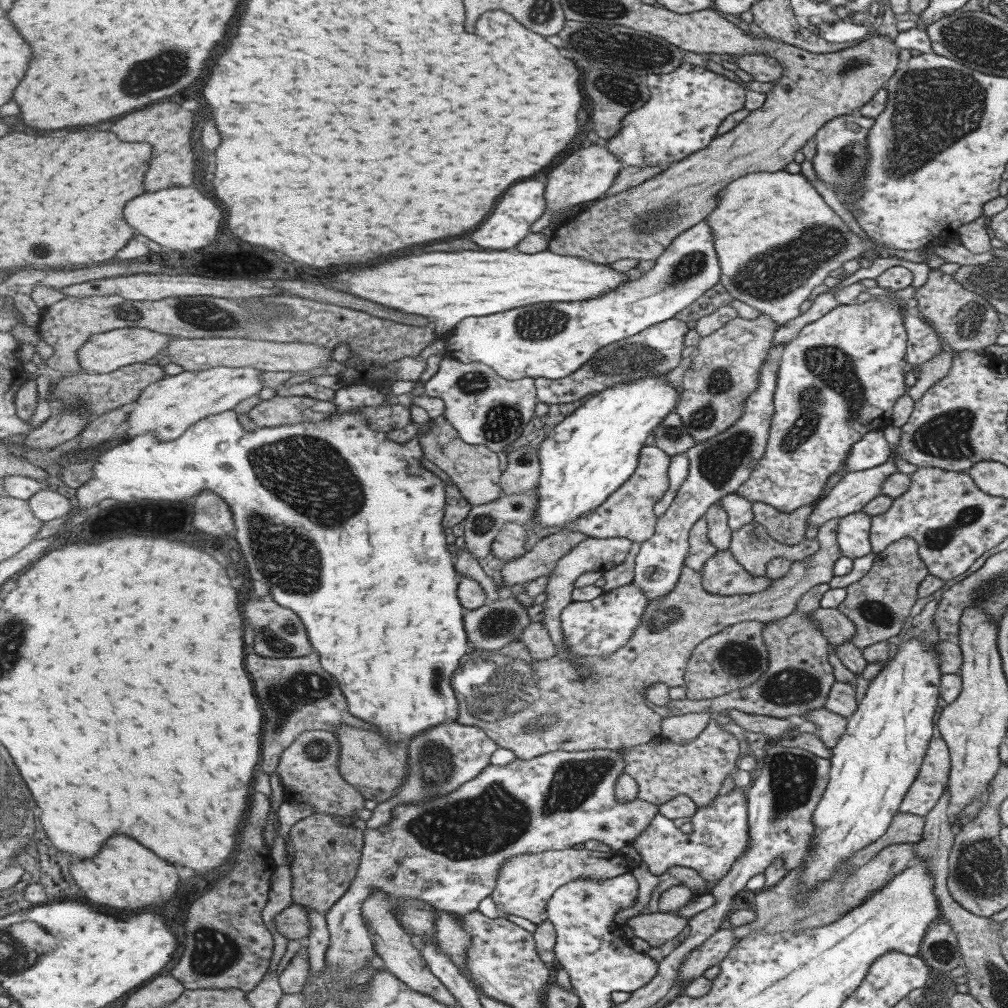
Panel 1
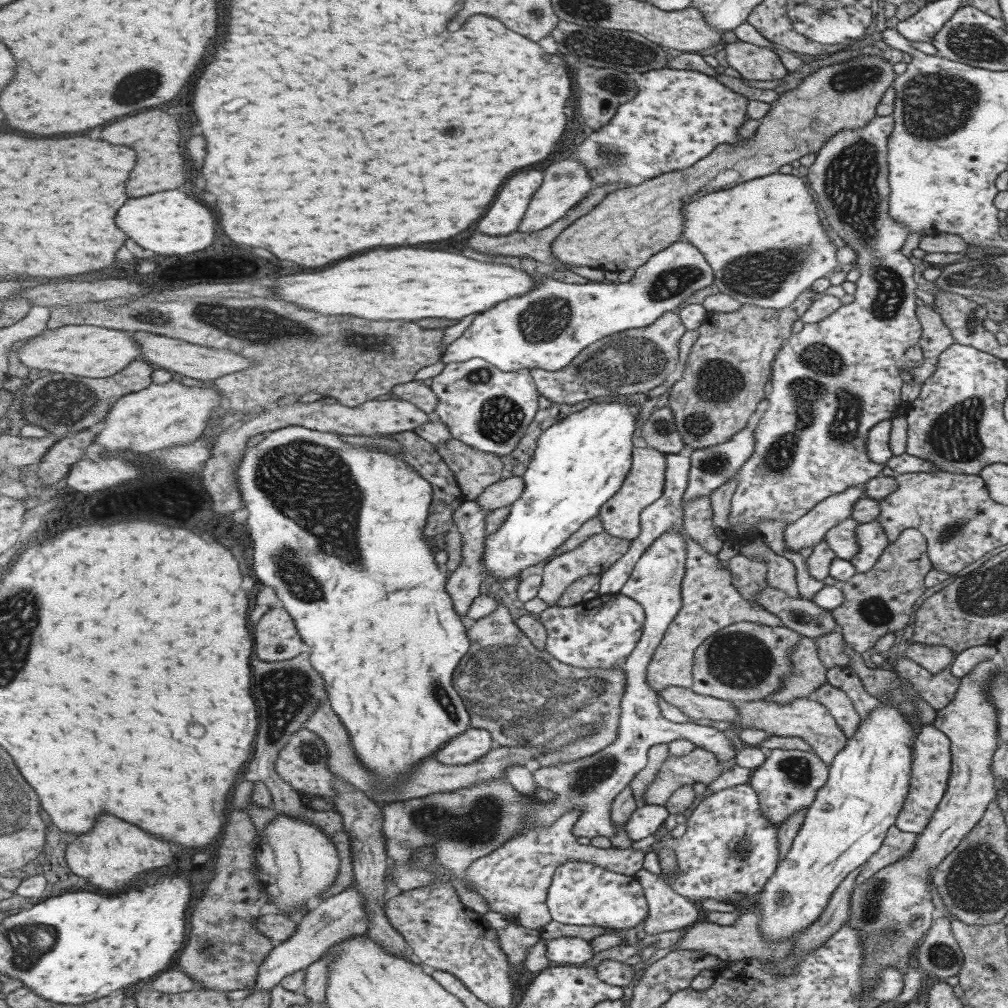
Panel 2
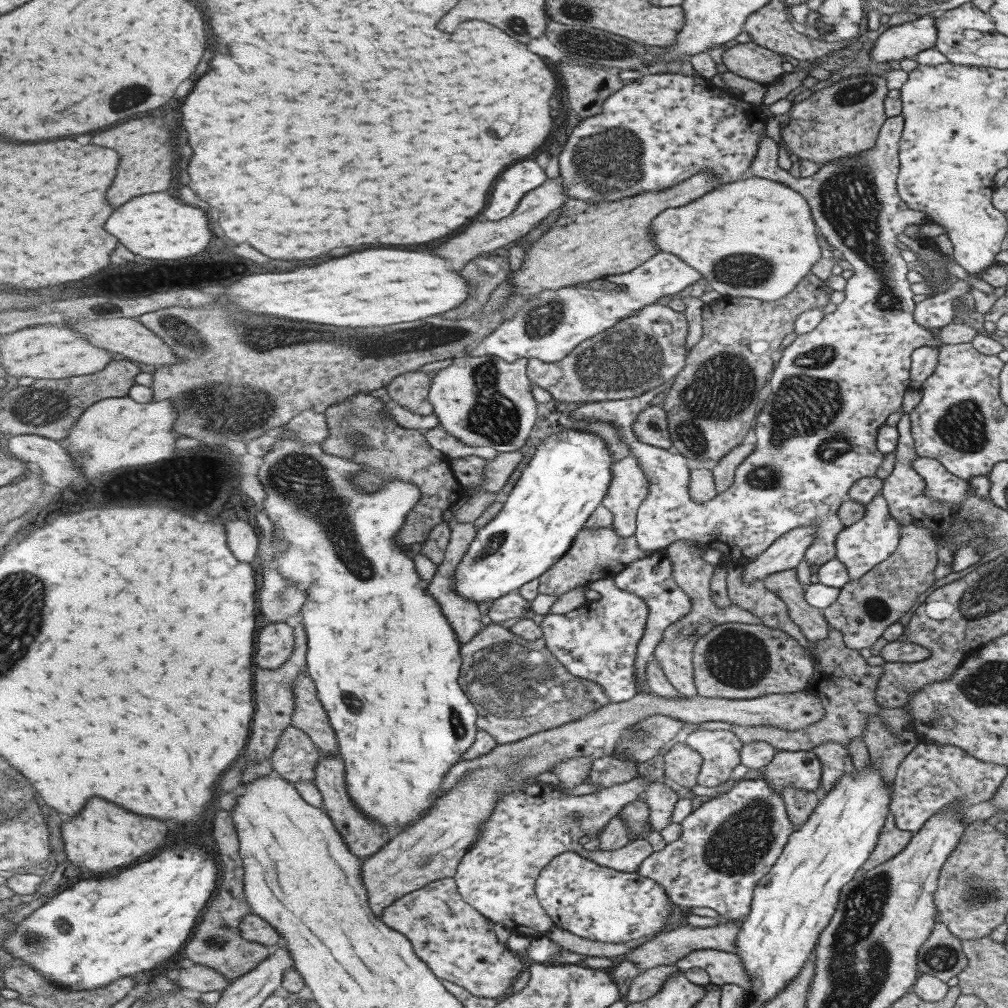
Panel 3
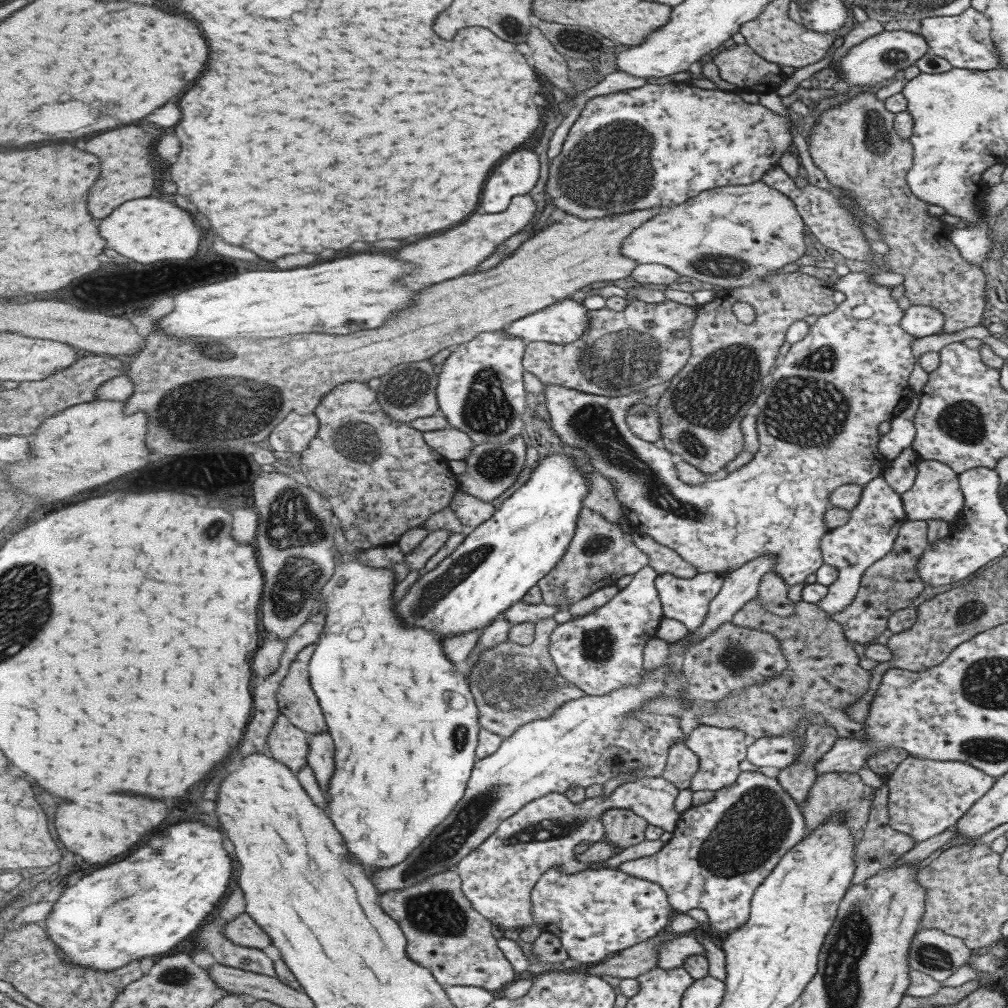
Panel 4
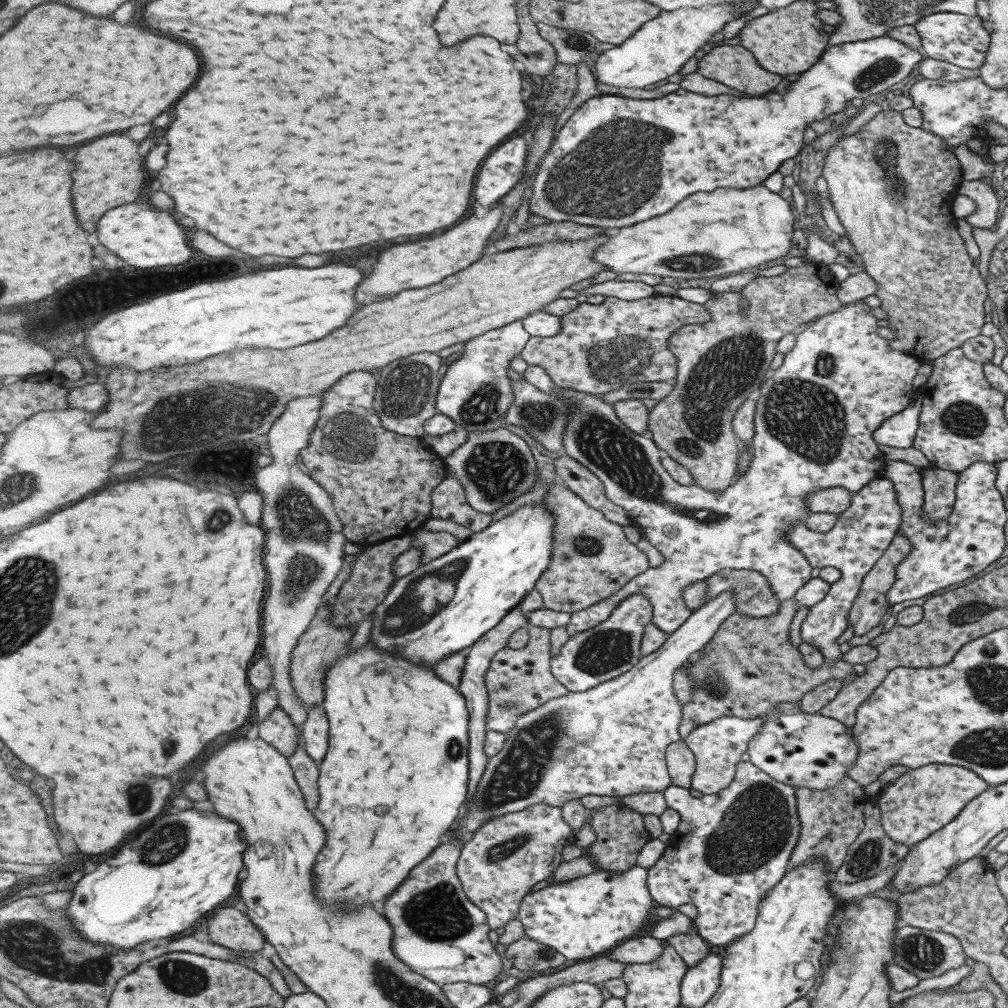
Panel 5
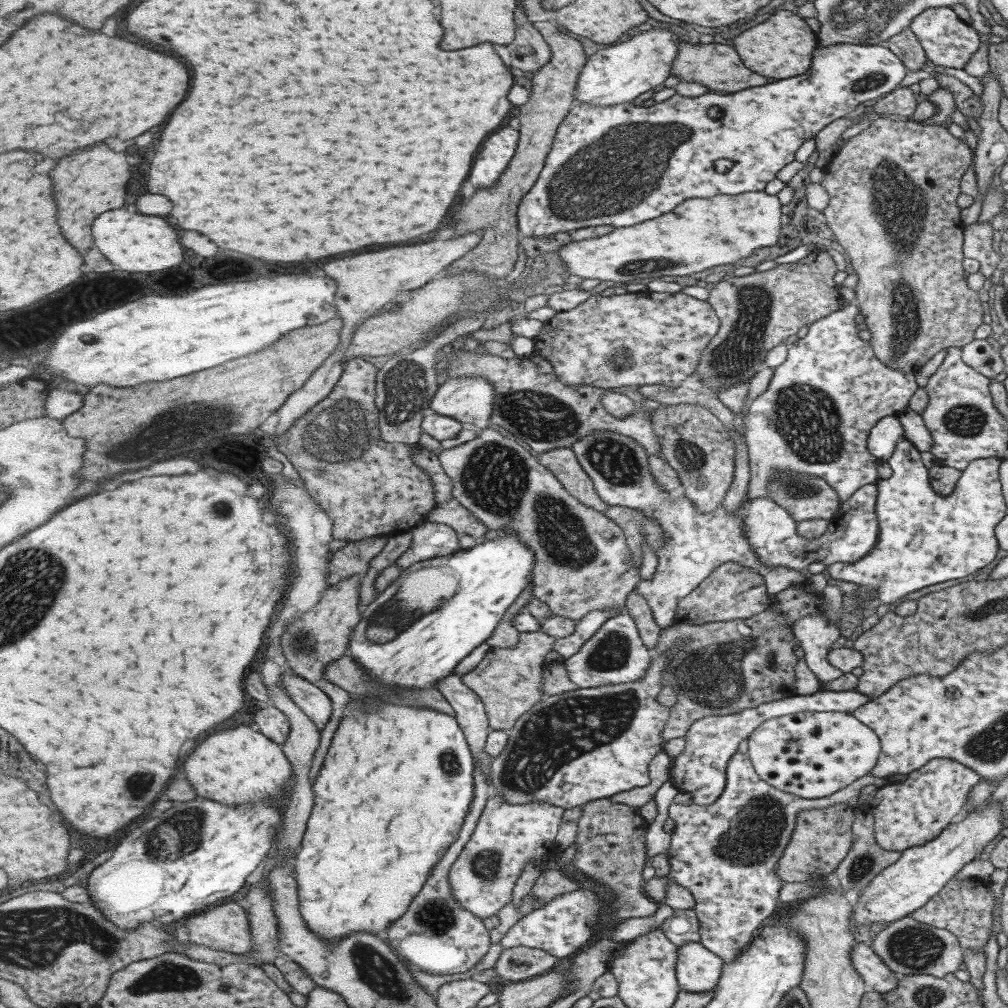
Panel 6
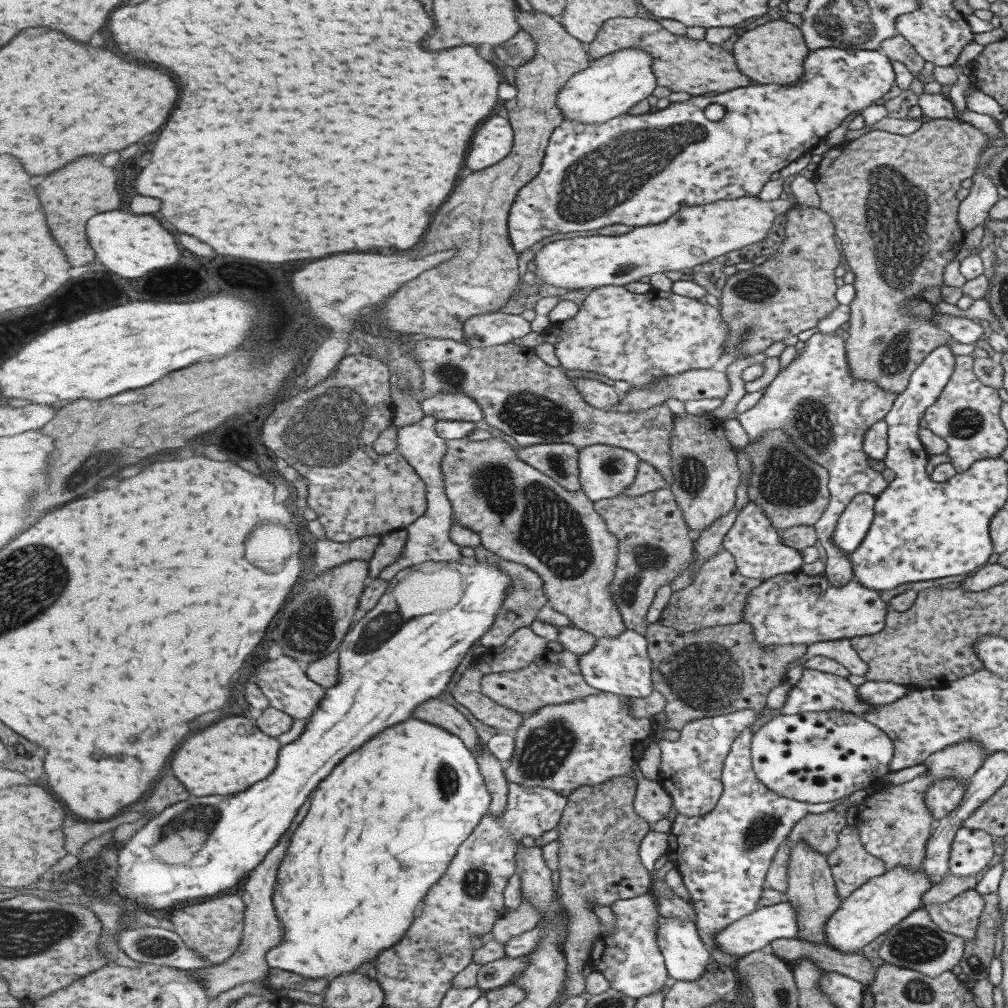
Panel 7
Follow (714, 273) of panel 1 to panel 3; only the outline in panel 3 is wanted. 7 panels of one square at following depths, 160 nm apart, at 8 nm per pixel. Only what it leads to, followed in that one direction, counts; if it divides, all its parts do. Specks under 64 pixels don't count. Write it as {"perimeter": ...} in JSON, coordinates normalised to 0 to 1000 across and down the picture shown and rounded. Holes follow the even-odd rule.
{"perimeter":[[[654,250],[640,262],[636,262],[634,266],[615,275],[614,280],[621,285],[620,289],[590,288],[582,287],[582,285],[575,286],[574,284],[562,284],[557,288],[540,288],[535,294],[526,296],[524,301],[515,307],[514,312],[506,317],[505,315],[500,317],[498,323],[488,329],[487,333],[475,338],[471,343],[464,346],[463,350],[469,353],[493,352],[507,359],[514,358],[516,355],[525,357],[529,354],[543,359],[555,359],[565,349],[570,348],[577,339],[602,328],[616,316],[630,313],[638,305],[652,302],[656,294],[674,292],[682,284],[689,282],[689,279],[693,276],[696,276],[696,274],[671,252]]]}

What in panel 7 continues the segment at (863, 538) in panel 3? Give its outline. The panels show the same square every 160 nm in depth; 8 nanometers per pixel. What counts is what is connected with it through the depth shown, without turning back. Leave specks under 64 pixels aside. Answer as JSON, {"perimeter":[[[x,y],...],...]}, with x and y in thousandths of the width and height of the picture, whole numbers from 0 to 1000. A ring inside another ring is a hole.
{"perimeter":[[[860,489],[848,491],[830,515],[825,539],[844,550],[852,542],[866,515],[867,493]],[[743,496],[732,508],[727,521],[719,529],[716,544],[727,552],[731,568],[740,573],[757,575],[793,565],[796,559],[794,547],[779,542],[774,537],[773,528],[765,523],[763,515],[755,509],[755,505]],[[799,663],[793,675],[785,682],[784,687],[781,687],[777,699],[768,704],[768,709],[771,711],[781,707],[835,704],[851,710],[866,700],[861,700],[851,691],[850,684],[851,681],[844,679],[839,673]]]}

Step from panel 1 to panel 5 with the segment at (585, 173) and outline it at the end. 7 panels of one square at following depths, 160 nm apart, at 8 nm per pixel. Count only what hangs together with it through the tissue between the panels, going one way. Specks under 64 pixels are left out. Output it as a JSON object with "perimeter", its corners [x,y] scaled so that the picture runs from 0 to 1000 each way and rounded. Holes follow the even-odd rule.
{"perimeter":[[[495,203],[481,216],[471,216],[467,214],[463,220],[455,222],[453,226],[447,226],[439,234],[432,234],[428,238],[420,240],[410,240],[410,242],[398,242],[382,248],[376,258],[368,264],[364,270],[362,278],[356,284],[354,298],[358,302],[364,302],[366,296],[376,296],[376,294],[392,294],[400,288],[408,286],[422,286],[428,282],[438,281],[444,274],[449,274],[457,270],[460,266],[466,265],[479,255],[479,246],[486,241],[486,236],[495,228],[500,215],[500,205]]]}

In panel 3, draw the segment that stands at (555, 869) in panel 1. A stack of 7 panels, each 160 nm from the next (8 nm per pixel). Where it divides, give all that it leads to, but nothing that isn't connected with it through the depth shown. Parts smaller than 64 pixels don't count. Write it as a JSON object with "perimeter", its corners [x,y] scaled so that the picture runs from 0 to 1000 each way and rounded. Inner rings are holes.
{"perimeter":[[[632,770],[628,774],[618,778],[611,778],[604,782],[599,782],[591,787],[583,789],[568,790],[557,785],[557,781],[535,774],[531,778],[523,780],[521,784],[513,784],[502,788],[496,792],[492,800],[490,810],[481,817],[480,826],[476,834],[467,841],[455,856],[452,873],[458,886],[459,893],[462,893],[469,901],[479,906],[490,916],[498,916],[507,925],[516,926],[526,931],[539,929],[551,919],[551,915],[543,904],[539,901],[537,894],[531,887],[531,875],[541,861],[551,849],[568,844],[576,849],[590,854],[592,857],[609,861],[616,865],[628,865],[646,847],[650,846],[650,841],[646,836],[642,837],[639,830],[631,830],[624,837],[612,843],[590,844],[580,843],[576,837],[578,829],[593,829],[617,804],[627,796],[639,794],[645,802],[645,815],[650,824],[658,823],[664,819],[669,819],[666,815],[668,804],[674,796],[674,788],[660,778],[642,774],[640,771]]]}

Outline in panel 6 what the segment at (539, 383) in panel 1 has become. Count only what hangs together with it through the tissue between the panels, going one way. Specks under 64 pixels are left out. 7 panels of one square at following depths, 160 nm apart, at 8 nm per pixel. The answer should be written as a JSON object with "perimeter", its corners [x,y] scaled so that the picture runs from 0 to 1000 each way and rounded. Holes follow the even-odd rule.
{"perimeter":[[[629,286],[617,293],[591,292],[568,308],[554,310],[541,320],[531,335],[532,349],[549,363],[556,376],[563,382],[588,382],[604,386],[659,381],[664,385],[674,385],[678,377],[690,370],[694,353],[711,331],[713,323],[715,319],[701,299],[691,298],[684,292]]]}

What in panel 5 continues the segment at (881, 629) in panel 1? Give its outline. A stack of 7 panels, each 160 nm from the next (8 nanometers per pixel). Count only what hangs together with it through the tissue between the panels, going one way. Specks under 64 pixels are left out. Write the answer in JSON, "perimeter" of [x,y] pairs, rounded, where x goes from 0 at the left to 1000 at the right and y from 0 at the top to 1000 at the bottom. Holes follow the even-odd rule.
{"perimeter":[[[889,530],[882,542],[876,547],[876,550],[866,559],[864,565],[856,572],[851,589],[848,590],[848,595],[844,598],[844,603],[840,609],[848,631],[858,629],[863,623],[870,620],[880,602],[884,601],[880,597],[879,589],[882,587],[886,577],[888,577],[888,563],[903,547],[903,544],[904,539],[897,532]]]}

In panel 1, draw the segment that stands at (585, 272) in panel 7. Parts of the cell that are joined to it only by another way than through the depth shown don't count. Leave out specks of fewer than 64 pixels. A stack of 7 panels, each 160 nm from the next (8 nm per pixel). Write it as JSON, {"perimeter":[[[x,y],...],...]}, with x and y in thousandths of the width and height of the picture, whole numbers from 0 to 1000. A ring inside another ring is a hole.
{"perimeter":[[[777,169],[747,170],[727,179],[712,190],[709,206],[699,217],[709,238],[712,262],[717,262],[717,274],[712,278],[714,283],[725,296],[764,313],[776,324],[794,313],[793,303],[803,296],[809,284],[815,282],[816,277],[837,260],[853,255],[859,245],[857,238],[841,228],[797,174]]]}

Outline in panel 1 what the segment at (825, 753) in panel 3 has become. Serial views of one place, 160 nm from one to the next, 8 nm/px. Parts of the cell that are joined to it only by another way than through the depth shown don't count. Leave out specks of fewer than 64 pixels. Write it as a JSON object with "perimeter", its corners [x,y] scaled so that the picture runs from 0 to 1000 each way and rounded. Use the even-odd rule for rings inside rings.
{"perimeter":[[[817,701],[799,705],[797,711],[793,711],[793,714],[790,715],[799,714],[809,719],[810,731],[822,743],[828,740],[831,732],[837,727],[840,716],[838,711],[834,711],[827,706],[822,706]]]}

